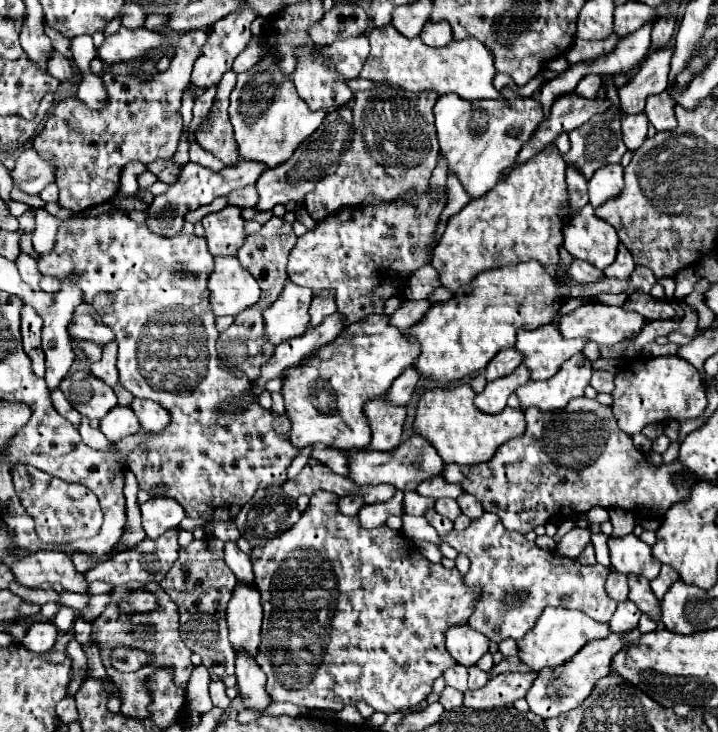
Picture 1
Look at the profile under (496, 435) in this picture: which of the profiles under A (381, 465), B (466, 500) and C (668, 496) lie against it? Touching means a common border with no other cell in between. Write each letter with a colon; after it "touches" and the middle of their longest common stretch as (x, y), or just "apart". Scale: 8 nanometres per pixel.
A: touches (431, 445)
B: apart
C: touches (496, 449)

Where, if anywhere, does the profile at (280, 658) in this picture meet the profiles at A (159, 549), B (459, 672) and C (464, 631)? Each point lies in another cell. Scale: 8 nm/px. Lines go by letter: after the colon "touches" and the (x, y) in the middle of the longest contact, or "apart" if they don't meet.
A: apart
B: touches (449, 668)
C: touches (445, 641)

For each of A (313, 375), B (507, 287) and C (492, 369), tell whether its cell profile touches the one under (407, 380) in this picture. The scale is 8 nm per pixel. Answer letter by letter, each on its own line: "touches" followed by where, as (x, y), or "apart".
A: touches (397, 376)
B: touches (418, 370)
C: apart

